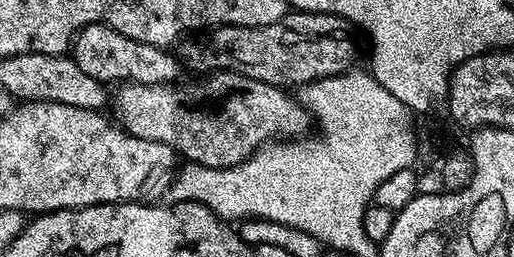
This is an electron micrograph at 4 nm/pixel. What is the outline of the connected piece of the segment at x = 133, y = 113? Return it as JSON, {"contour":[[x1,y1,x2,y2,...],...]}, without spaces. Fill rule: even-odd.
{"contour":[[210,72,204,78,193,78,190,84,131,84,122,83,117,93,112,93,111,108,116,123,135,138,147,142,159,142,171,146,178,157,191,164,202,164,212,168,235,166,253,155,264,144,277,138,301,138,311,128,311,117,300,99,293,100,288,91,276,88,267,82,247,78,238,72]]}

